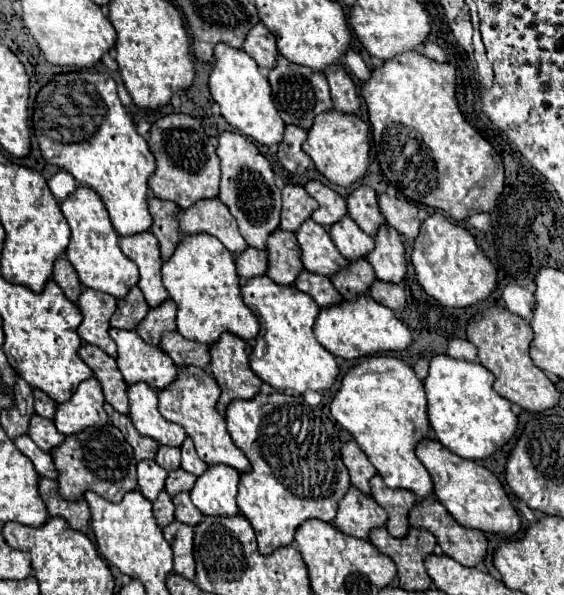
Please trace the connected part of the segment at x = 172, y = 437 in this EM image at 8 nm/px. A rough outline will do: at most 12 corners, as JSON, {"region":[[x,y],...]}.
{"region":[[128,385],[128,417],[140,435],[160,445],[182,445],[180,425],[158,413],[154,389]]}

